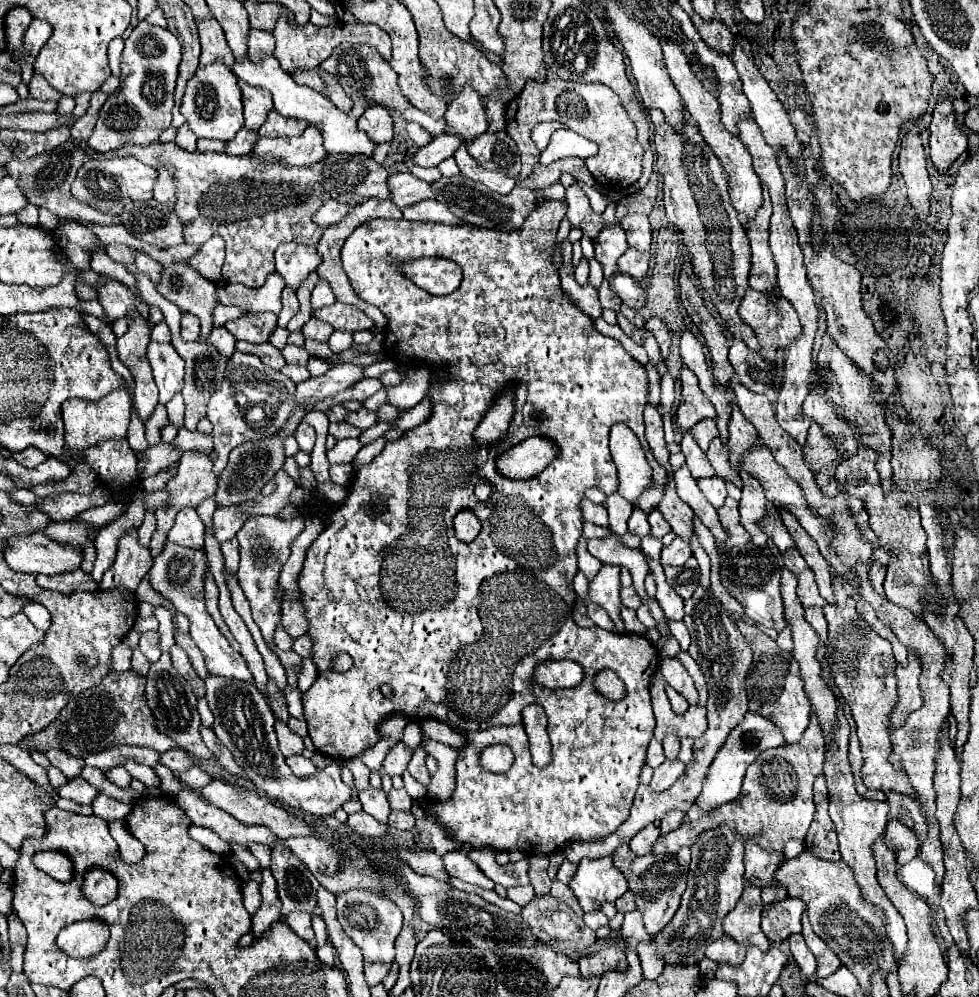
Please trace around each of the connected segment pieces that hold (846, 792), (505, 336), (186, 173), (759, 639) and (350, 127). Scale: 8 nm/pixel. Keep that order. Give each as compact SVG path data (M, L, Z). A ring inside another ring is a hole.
M838 706L836 710L836 720L838 720L838 732L832 738L826 738L826 760L824 760L824 776L826 776L826 784L830 790L830 818L836 826L836 834L838 834L838 842L840 842L840 856L842 860L852 868L856 882L862 888L862 894L868 902L884 908L886 912L886 930L888 930L888 938L894 944L896 950L896 960L900 960L904 956L904 950L908 946L908 938L906 938L906 926L904 920L900 918L898 910L892 906L892 902L886 898L882 886L876 880L876 860L872 854L872 844L876 842L876 838L886 830L886 822L888 822L888 802L878 802L878 800L866 800L860 798L854 790L854 778L850 772L850 764L848 764L848 736L850 736L850 726L844 718L844 710Z
M544 200L524 220L524 226L510 234L472 224L424 224L402 218L368 220L346 238L342 264L354 292L368 304L380 308L388 318L384 332L386 358L398 364L422 364L432 370L432 386L426 396L432 404L432 414L424 424L406 430L398 440L386 442L384 450L368 466L356 470L344 504L322 504L324 512L328 512L328 526L310 546L304 570L298 578L310 620L308 634L314 640L312 660L318 666L318 680L302 694L302 706L308 734L316 750L324 756L350 760L362 754L380 740L376 724L394 712L416 718L436 718L460 732L460 726L468 726L468 722L508 722L508 718L504 718L504 714L508 714L504 706L512 702L512 694L524 698L528 704L540 704L546 710L554 756L550 766L536 768L532 764L524 722L512 722L506 730L504 726L474 732L462 730L468 738L468 746L458 754L456 790L448 802L432 802L426 808L458 842L472 848L494 848L496 852L522 850L526 854L552 854L566 842L590 842L612 834L630 814L638 774L644 766L646 748L656 726L648 690L650 678L654 670L658 670L656 648L644 636L580 628L572 620L574 590L570 578L578 572L576 544L582 536L582 512L578 504L586 488L596 486L605 495L614 494L618 488L616 466L608 450L610 428L622 422L642 438L642 448L653 471L652 486L636 502L644 512L656 508L664 496L666 472L656 462L644 436L642 412L648 394L644 366L632 360L620 342L594 330L594 320L560 288L560 276L554 264L554 240L560 220L566 216L566 206L566 200ZM421 257L448 258L462 266L464 278L460 288L446 296L432 296L404 278L400 264ZM506 388L514 391L515 405L508 434L492 446L478 446L474 442L474 430L496 396ZM516 413L522 414L520 424ZM518 430L520 440L548 435L560 450L556 460L540 476L530 480L510 480L496 470L496 458L518 442ZM482 478L490 480L494 486L486 502L480 502L474 494L474 486ZM508 498L516 498L524 510L532 510L532 514L544 522L544 530L548 530L548 538L552 538L552 550L558 554L552 566L524 570L516 558L508 558L508 554L500 552L500 546L492 542L492 514L496 514L496 504L504 504ZM460 510L476 512L476 518L482 522L482 532L470 544L454 536L452 520ZM484 626L488 626L488 638L492 638L492 642L500 638L504 650L512 650L512 670L508 670L508 662L500 662L496 654L488 654L488 646L480 642ZM340 654L348 654L354 660L352 668L342 674L332 668L334 658ZM562 658L574 660L584 668L584 682L576 688L540 688L532 678L536 664ZM604 668L616 670L626 684L628 694L620 702L610 702L592 686L596 672ZM382 684L392 688L390 698L384 698L380 692ZM490 744L506 744L514 750L514 766L506 773L495 774L480 768L480 752Z
M152 142L148 146L124 146L122 150L112 150L106 154L98 154L92 148L84 146L84 152L92 158L114 158L114 156L134 156L146 166L160 170L172 168L176 180L176 214L180 224L184 226L184 240L194 246L202 246L212 234L220 234L226 242L226 262L222 268L224 282L240 282L248 288L260 288L268 274L276 272L274 268L274 252L282 242L298 242L306 246L316 246L322 238L322 228L312 222L312 214L322 206L322 188L320 170L314 168L286 168L280 164L262 164L252 156L228 156L216 152L188 152L176 146L174 142Z
M734 620L736 628L744 632L746 642L752 646L752 666L748 668L746 674L746 694L748 694L748 712L754 714L764 714L764 718L776 722L780 726L786 744L798 742L808 728L810 722L810 700L804 692L804 684L800 678L800 668L798 662L790 652L784 652L776 646L774 640L770 640L764 632L756 630L754 622L746 620Z
M266 56L260 64L254 64L254 62L250 62L246 58L244 62L236 62L232 66L232 72L240 80L244 80L246 84L262 88L262 90L268 90L272 94L272 98L274 98L274 104L276 104L274 108L282 116L296 118L296 120L306 120L308 124L318 126L318 130L324 136L324 148L326 148L326 152L330 152L330 154L346 152L346 154L366 154L366 156L372 156L376 144L364 132L360 132L356 128L356 120L350 118L348 114L344 114L342 110L338 110L336 106L332 106L332 102L328 102L328 98L324 98L316 90L312 90L308 86L296 84L292 80L292 76L280 68L280 64L278 64L278 60L274 56Z

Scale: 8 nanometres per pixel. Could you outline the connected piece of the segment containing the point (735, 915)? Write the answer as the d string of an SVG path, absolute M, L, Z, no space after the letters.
M746 882L736 908L730 910L724 918L724 932L742 946L756 946L768 952L770 942L760 928L762 906L764 904L760 900L760 888Z

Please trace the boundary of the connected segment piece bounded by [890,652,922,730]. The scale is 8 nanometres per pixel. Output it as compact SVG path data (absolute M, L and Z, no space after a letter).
M910 652L908 654L908 666L896 668L898 702L890 714L892 730L904 726L904 720L908 718L908 714L922 706L922 692L918 688L918 676L920 676L920 660L914 652Z

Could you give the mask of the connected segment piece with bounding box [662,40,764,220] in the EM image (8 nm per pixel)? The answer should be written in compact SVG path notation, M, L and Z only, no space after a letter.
M664 40L662 42L662 50L664 50L664 62L666 62L666 68L670 72L670 78L676 84L688 114L698 124L698 130L700 130L704 142L712 148L712 152L716 154L716 158L724 166L724 172L728 174L728 188L730 188L732 206L736 208L736 212L742 212L742 218L752 220L756 216L758 208L762 206L764 198L762 198L762 184L760 184L760 180L758 180L758 176L756 176L756 172L752 168L752 158L750 158L746 146L740 142L738 136L730 134L722 126L722 122L720 122L720 104L716 102L716 96L712 92L708 92L706 86L692 74L688 58L684 56L682 48L678 44L674 44L674 42L666 42Z

